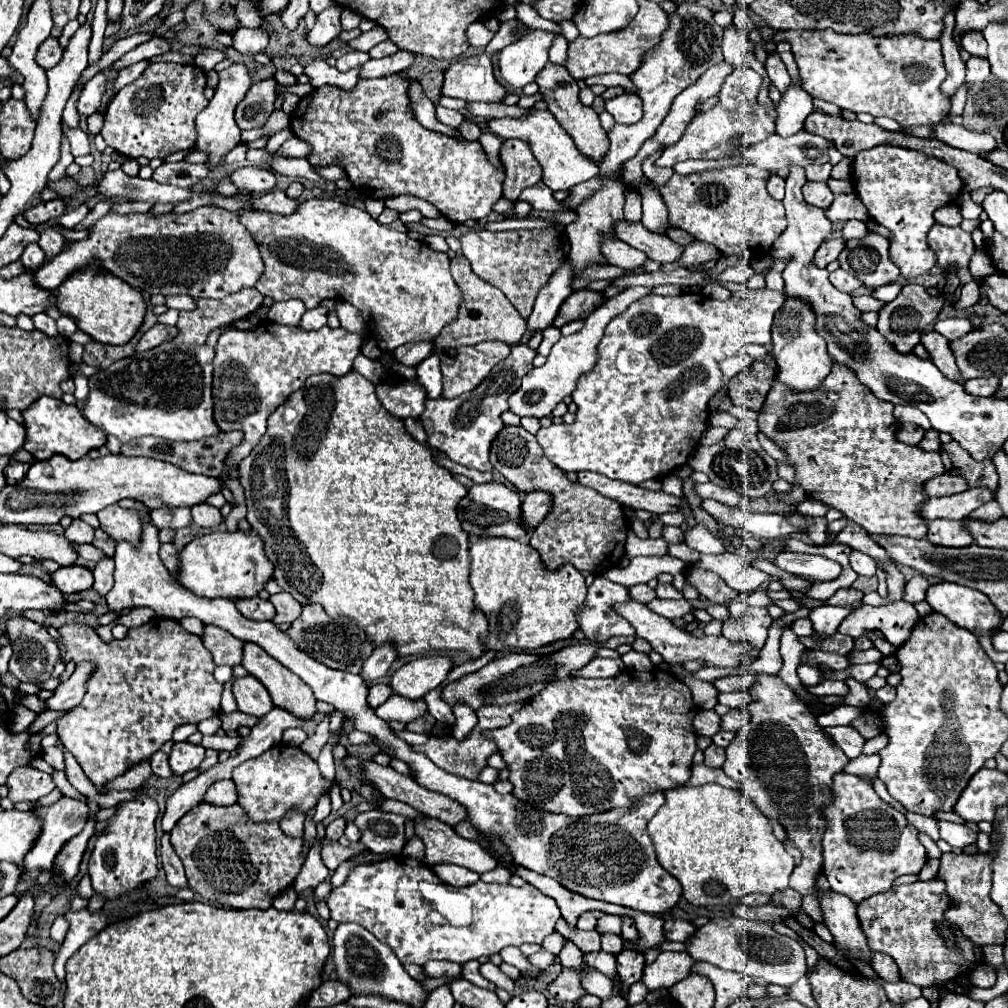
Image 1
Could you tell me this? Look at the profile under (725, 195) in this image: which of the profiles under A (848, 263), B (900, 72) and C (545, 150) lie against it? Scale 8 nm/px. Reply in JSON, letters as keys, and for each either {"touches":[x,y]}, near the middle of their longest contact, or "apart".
{"A":"apart","B":"apart","C":"apart"}

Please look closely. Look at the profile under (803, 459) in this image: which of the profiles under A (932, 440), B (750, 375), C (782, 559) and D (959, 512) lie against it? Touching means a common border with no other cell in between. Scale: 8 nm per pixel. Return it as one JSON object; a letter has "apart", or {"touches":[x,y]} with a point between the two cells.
{"A":{"touches":[926,451]},"B":{"touches":[767,394]},"C":"apart","D":{"touches":[920,515]}}

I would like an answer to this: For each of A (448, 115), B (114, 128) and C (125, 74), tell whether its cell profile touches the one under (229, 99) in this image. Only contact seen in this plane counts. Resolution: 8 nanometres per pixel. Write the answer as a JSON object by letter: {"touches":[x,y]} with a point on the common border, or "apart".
{"A":"apart","B":{"touches":[195,124]},"C":"apart"}

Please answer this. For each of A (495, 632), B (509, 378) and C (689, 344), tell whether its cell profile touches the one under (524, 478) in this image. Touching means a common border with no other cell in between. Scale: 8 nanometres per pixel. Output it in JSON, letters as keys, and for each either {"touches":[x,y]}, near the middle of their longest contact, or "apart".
{"A":{"touches":[545,562]},"B":{"touches":[490,445]},"C":{"touches":[546,457]}}

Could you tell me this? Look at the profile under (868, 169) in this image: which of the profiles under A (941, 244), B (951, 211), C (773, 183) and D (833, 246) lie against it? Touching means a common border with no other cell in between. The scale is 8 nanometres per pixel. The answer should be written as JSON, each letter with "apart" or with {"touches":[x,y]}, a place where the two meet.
{"A":{"touches":[929,246]},"B":{"touches":[941,206]},"C":"apart","D":"apart"}

